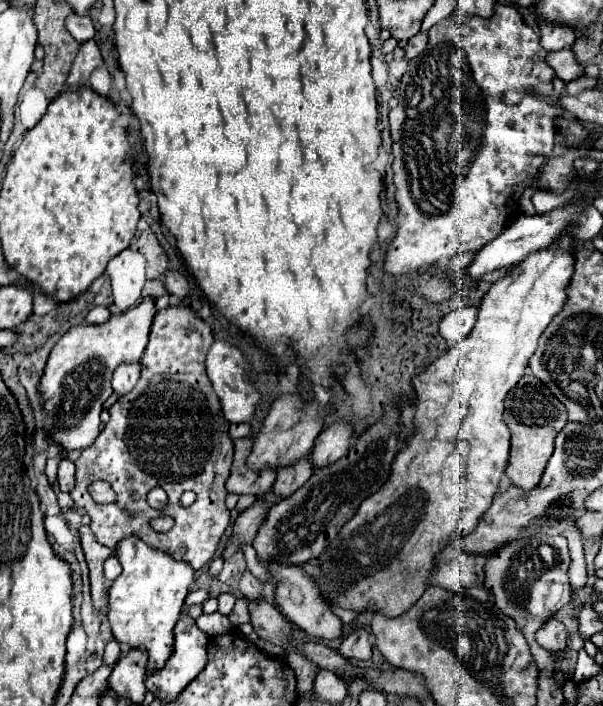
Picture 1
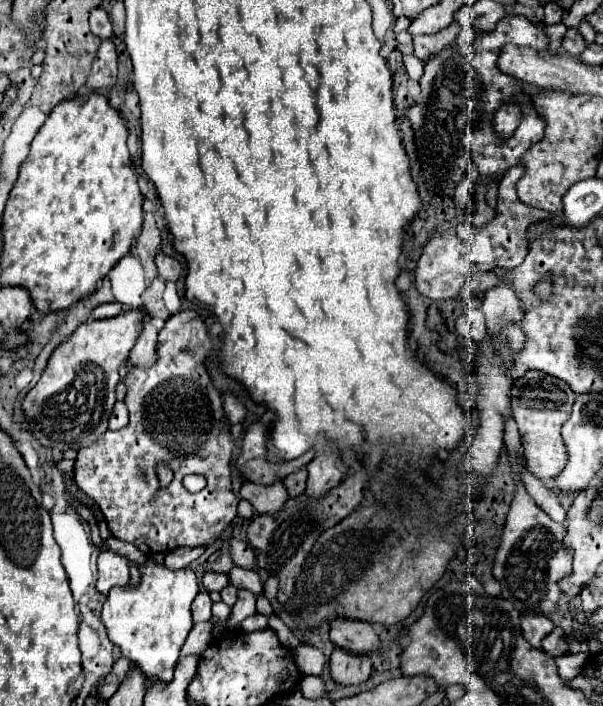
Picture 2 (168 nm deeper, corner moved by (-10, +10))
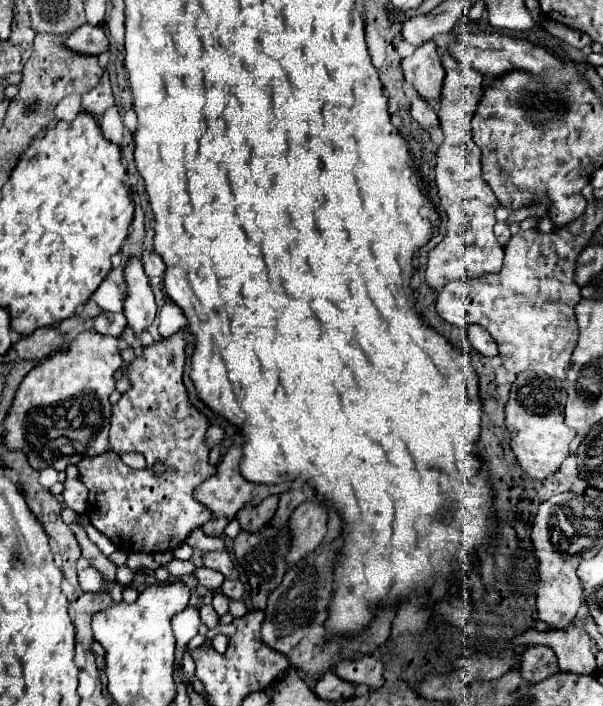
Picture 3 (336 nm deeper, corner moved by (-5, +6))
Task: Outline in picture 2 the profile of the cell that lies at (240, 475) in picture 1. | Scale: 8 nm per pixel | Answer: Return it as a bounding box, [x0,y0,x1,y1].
[240,480,288,514]

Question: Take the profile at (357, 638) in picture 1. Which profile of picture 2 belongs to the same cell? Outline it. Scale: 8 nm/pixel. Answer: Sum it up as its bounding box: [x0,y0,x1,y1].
[330,648,372,686]

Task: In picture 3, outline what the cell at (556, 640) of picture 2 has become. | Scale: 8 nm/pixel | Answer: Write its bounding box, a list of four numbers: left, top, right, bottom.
[521,646,557,682]

